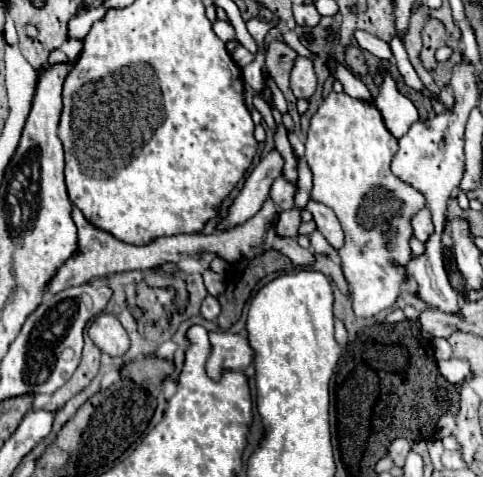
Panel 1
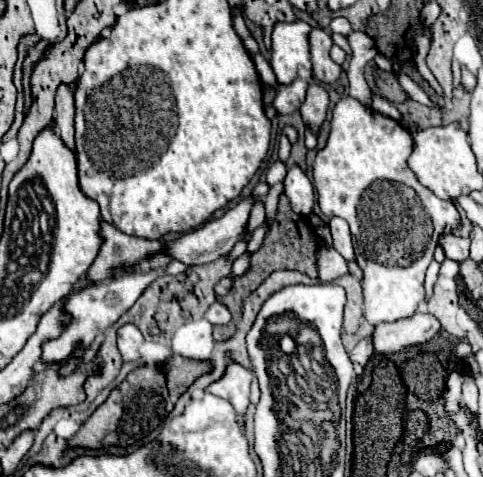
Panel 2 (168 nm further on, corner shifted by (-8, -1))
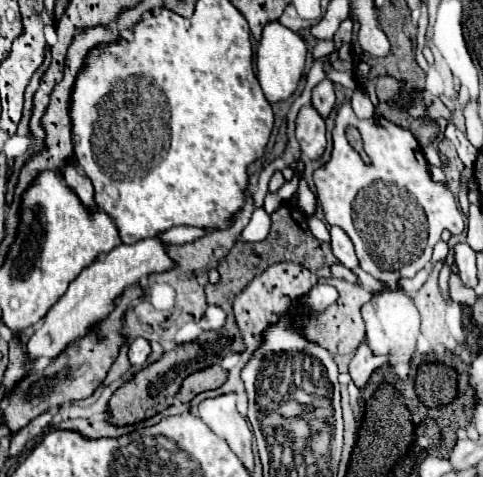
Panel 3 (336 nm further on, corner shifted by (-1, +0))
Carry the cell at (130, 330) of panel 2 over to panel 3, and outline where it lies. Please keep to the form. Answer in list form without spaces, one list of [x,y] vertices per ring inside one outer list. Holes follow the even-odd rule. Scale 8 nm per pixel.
[[[137,337],[137,339],[129,345],[129,353],[127,353],[127,355],[129,355],[129,361],[131,361],[133,365],[141,367],[141,365],[145,365],[145,359],[147,359],[149,351],[151,351],[149,341],[145,341],[143,337]]]

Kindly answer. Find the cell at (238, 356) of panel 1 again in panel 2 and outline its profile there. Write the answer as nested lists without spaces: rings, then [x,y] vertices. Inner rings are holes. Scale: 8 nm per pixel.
[[[230,364],[224,378],[210,384],[208,392],[228,400],[234,410],[236,410],[236,422],[244,428],[244,420],[246,420],[246,408],[248,408],[248,394],[250,394],[250,382],[252,382],[254,374],[252,370],[246,370],[238,364]]]

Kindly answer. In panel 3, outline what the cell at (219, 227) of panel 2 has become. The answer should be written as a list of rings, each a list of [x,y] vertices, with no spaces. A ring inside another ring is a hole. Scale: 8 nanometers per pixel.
[[[157,235],[141,239],[133,245],[119,245],[117,249],[109,251],[105,257],[99,257],[93,261],[93,265],[87,265],[67,287],[67,291],[57,299],[57,303],[49,309],[49,313],[43,317],[43,323],[33,331],[33,335],[25,343],[25,353],[29,363],[35,363],[37,359],[55,359],[59,353],[63,353],[65,347],[69,347],[73,341],[81,339],[97,321],[103,321],[111,309],[113,299],[123,293],[123,289],[141,283],[153,273],[165,273],[173,269],[177,263],[169,257],[167,247]]]

